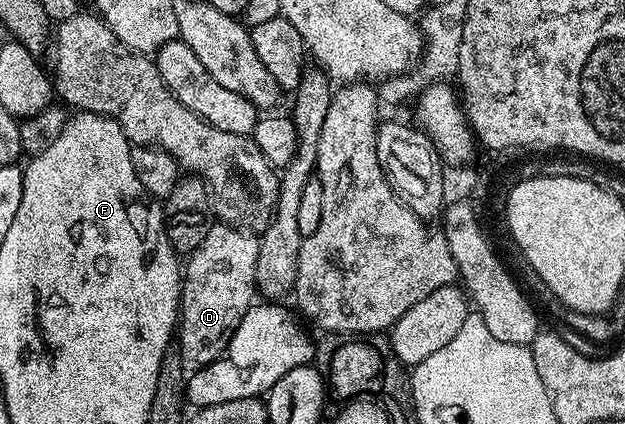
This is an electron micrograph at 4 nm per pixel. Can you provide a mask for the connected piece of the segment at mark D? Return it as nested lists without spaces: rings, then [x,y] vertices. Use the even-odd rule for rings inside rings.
[[[214,224],[207,236],[203,236],[203,244],[199,244],[199,248],[195,248],[193,253],[188,255],[183,266],[179,311],[179,353],[182,362],[193,368],[204,368],[225,353],[231,336],[237,331],[239,324],[245,321],[249,307],[254,305],[258,256],[259,238],[256,233],[224,224]]]

